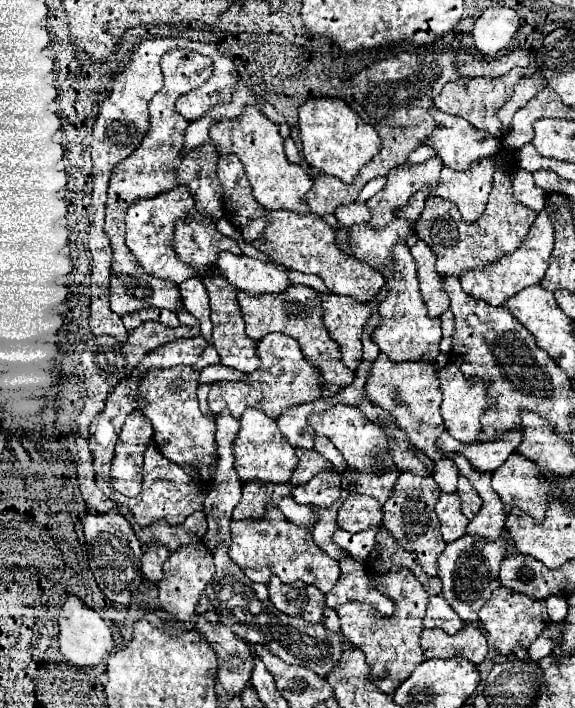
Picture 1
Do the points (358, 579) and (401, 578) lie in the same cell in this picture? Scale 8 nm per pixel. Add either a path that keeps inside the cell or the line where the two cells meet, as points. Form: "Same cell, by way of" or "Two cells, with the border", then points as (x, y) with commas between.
Two cells, with the border (395, 606), (391, 598), (388, 598), (388, 596), (386, 596), (383, 592), (380, 592), (379, 588), (372, 586), (369, 574), (367, 573), (367, 568)

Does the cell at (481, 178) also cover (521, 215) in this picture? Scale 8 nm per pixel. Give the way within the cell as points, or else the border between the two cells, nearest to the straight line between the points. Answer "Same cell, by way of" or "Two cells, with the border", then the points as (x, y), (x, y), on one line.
Two cells, with the border (435, 195), (454, 202), (467, 223), (476, 222), (484, 213), (487, 201), (489, 200), (496, 168), (502, 167), (509, 162), (509, 159), (502, 152)

